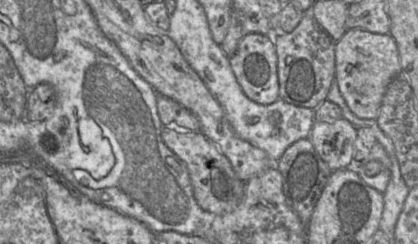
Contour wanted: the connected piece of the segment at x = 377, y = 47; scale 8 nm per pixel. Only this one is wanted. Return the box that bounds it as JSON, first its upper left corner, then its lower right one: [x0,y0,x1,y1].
[335,29,402,120]

